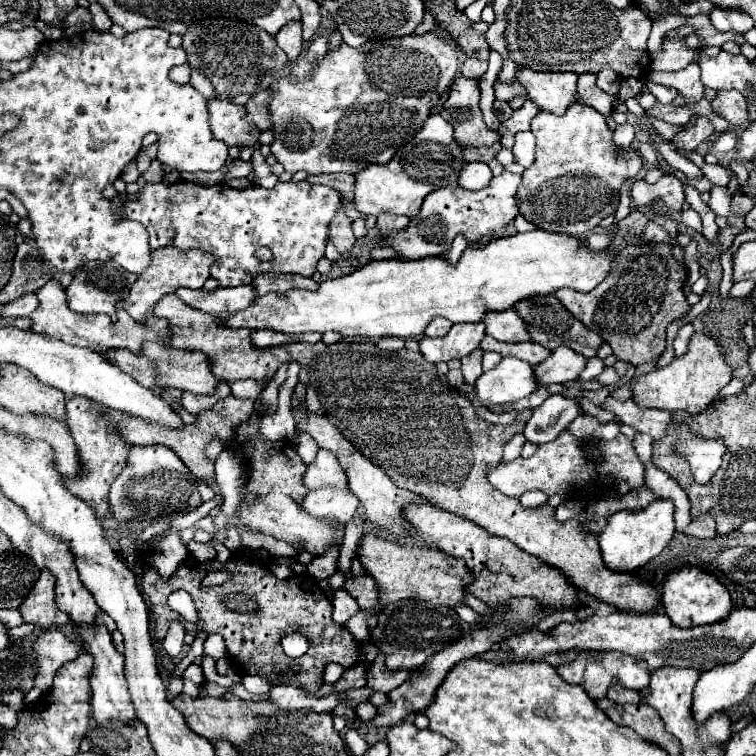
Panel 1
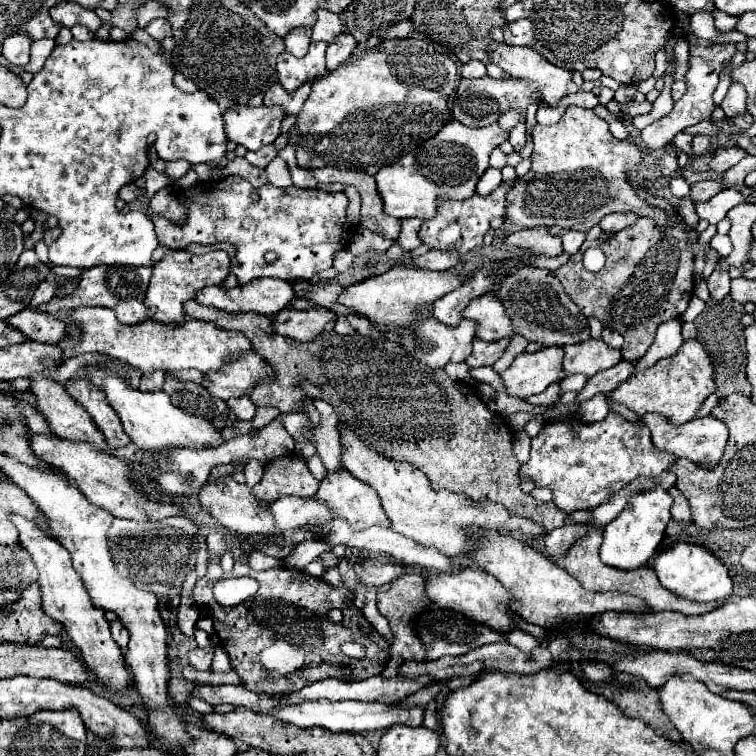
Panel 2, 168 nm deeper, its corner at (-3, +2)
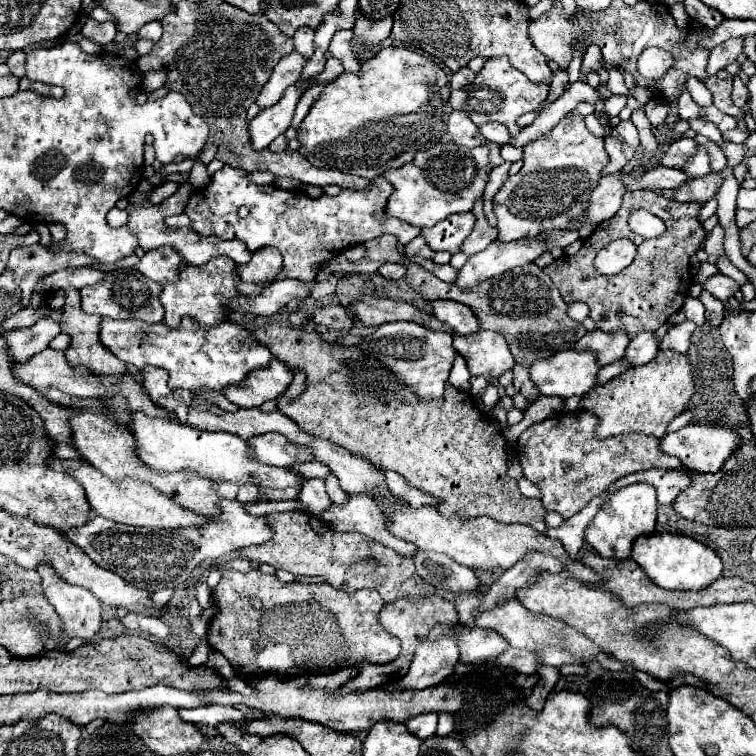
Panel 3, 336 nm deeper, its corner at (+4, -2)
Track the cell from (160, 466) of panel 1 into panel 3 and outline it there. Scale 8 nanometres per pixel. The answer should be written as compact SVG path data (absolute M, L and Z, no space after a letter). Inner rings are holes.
M265 433L249 439L247 443L253 447L259 461L275 467L291 467L315 459L311 457L311 449L291 445L291 441L287 441L287 437L283 437L281 433Z

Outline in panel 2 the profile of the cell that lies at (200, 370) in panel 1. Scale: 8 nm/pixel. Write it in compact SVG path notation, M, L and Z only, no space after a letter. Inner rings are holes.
M242 353L242 357L234 357L226 369L218 373L204 373L202 387L208 389L210 395L228 401L230 397L250 395L258 381L264 381L272 375L272 369L258 355Z

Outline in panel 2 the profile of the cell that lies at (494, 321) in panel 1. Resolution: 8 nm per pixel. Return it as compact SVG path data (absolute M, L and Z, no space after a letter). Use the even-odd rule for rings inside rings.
M492 293L478 297L470 301L470 305L464 309L464 319L472 319L478 323L476 337L484 341L498 341L504 337L512 337L512 321L504 311L504 305L492 297Z

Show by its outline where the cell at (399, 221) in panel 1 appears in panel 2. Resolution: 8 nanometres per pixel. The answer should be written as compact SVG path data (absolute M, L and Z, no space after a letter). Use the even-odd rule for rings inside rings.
M400 219L402 229L400 229L400 235L398 235L396 241L402 249L410 251L410 249L416 249L418 245L422 245L420 239L418 239L420 225L422 225L422 219Z

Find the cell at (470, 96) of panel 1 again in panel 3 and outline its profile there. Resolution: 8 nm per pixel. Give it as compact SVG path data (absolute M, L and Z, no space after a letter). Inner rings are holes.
M493 57L493 59L487 59L483 69L477 73L475 83L471 83L459 91L451 91L451 107L463 109L475 125L497 121L497 123L503 123L511 135L515 135L515 133L519 133L517 117L521 117L529 111L535 111L541 105L541 101L547 99L549 85L551 83L535 85L521 71L511 67L507 57Z

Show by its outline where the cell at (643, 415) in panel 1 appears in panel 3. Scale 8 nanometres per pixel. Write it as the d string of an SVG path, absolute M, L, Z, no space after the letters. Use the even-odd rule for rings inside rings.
M685 425L661 439L663 453L679 457L683 461L683 467L697 473L717 473L723 467L723 461L727 461L727 457L731 457L739 445L743 445L743 441L731 429L711 425Z

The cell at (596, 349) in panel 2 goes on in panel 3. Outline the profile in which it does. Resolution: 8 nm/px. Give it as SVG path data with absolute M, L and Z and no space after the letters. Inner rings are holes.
M595 329L595 331L589 331L579 343L575 343L575 349L577 351L595 351L595 353L599 353L599 363L607 365L625 355L629 341L631 339L623 329L615 331L615 333L603 333L603 331Z

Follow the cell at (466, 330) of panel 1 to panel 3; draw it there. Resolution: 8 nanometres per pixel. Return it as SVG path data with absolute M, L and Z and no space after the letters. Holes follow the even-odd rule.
M383 323L377 327L375 333L367 335L359 345L359 349L373 353L387 371L393 373L393 377L411 387L413 393L421 399L441 399L443 397L443 385L449 377L449 371L453 367L455 349L453 349L453 337L449 333L437 333L423 329L417 323Z

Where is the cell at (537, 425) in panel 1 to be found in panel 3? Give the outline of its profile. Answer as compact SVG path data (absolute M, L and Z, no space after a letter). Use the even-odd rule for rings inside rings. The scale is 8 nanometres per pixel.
M643 331L633 337L633 341L625 351L625 357L633 359L633 367L637 367L649 363L657 355L657 351L659 351L657 335L653 331Z

